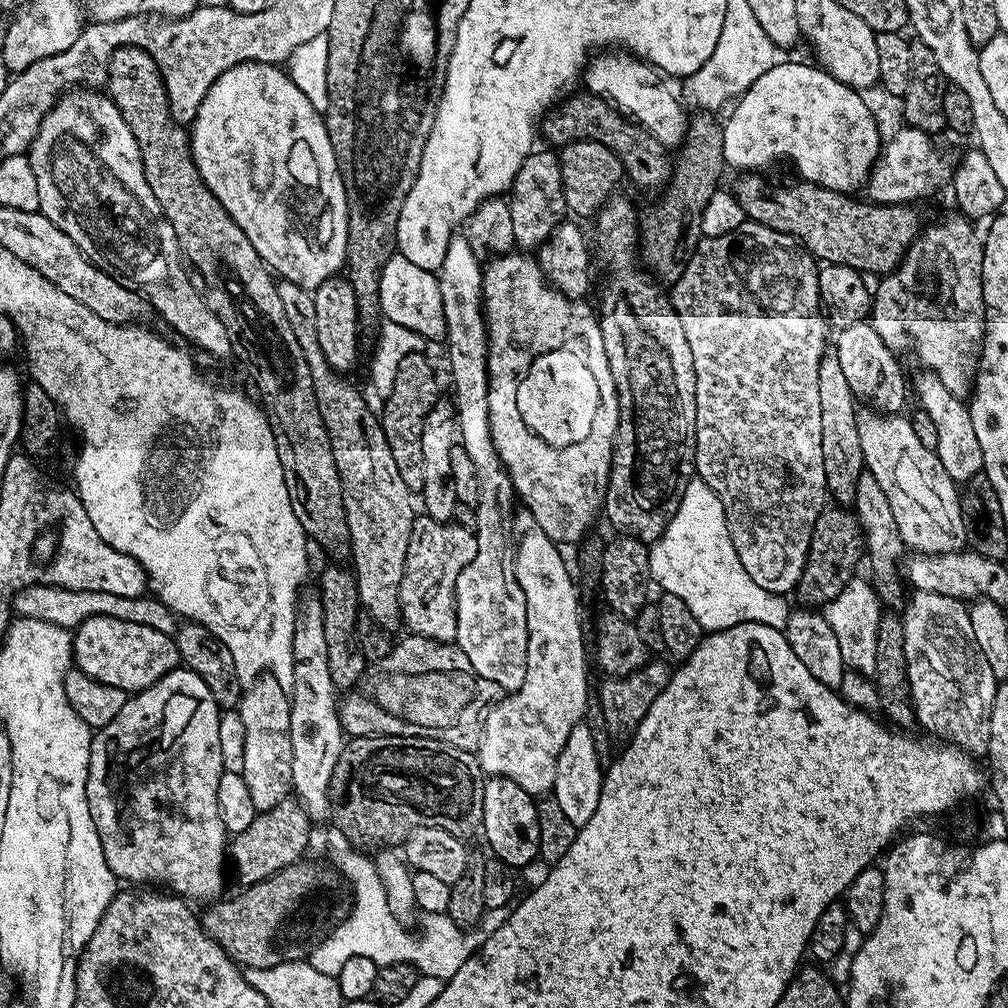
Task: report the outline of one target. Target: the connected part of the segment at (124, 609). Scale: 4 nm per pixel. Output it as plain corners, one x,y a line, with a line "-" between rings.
30,584
15,597
14,612
17,617
29,616
35,620
45,620
63,628
72,630
91,616
113,616
122,618
122,622
138,622
138,626
154,626
162,634
172,636
178,627
177,617
172,609
157,600
151,594
126,598
118,594
105,592
75,592
69,588
55,588
49,584

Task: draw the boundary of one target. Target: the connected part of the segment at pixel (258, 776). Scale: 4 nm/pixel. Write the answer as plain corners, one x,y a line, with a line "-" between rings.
267,674
243,689
238,711
246,725
246,766
243,778
250,786
250,798
257,812
265,812
292,792
292,755
290,754
290,710
292,702
284,687

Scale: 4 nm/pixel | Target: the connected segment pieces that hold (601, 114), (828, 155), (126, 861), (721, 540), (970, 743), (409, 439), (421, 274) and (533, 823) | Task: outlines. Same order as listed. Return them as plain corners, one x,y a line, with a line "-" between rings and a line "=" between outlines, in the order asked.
587,90
577,91
576,94
573,100
565,99
543,117
542,132
544,128
545,138
550,143
556,144
552,146
563,146
572,143
573,140
588,142
593,140
593,145
609,148
619,158
627,179
632,179
638,187
663,189
674,167
674,160
669,149
663,144
656,143
639,124
626,118
625,113
612,107
601,96
594,96
=
778,62
770,70
766,70
766,74
762,74
762,78
758,78
740,97
731,105
732,113
728,116
728,121
723,121
722,127
724,130
724,163
729,169
744,168
745,173
752,174
757,170
764,170
767,164
772,164
775,160
788,159
790,163
796,167
796,172
801,181
810,184
821,184
823,188
833,188
835,192
851,193
852,188
856,188
865,183
868,175
872,172
872,167
876,164
876,159
880,157
880,149
882,147
882,137
879,128
876,125
873,114
866,108
859,91
850,86
846,86
842,82
838,82
838,78
834,78
830,73
825,72
823,67
812,64
784,64
=
181,666
170,674
158,678
158,682
154,682
154,686
129,695
126,706
122,706
122,710
118,710
114,722
110,722
93,735
92,749
88,759
86,798
90,806
90,814
94,818
94,826
98,830
98,838
102,842
102,854
106,854
106,862
117,881
133,880
136,883
133,885
136,886
172,884
171,891
189,901
215,902
225,895
224,864
226,868
226,845
229,843
230,834
224,828
218,806
218,782
225,772
222,766
222,749
218,747
218,722
221,711
221,708
214,702
214,694
210,694
210,686
206,686
206,682
202,682
202,678
198,678
198,674
=
694,478
688,483
686,494
682,494
682,502
674,518
666,526
664,535
659,536
651,545
648,561
652,584
660,587
661,593
669,592
682,598
682,602
686,602
687,609
693,612
694,618
698,620
703,631
728,629
730,626
743,624
746,621
758,622
780,631
788,627
791,609
784,601
787,599
779,592
762,590
762,586
758,586
758,582
754,582
754,578
746,574
746,566
742,566
734,550
732,534
728,530
728,515
724,513
718,494
704,480
=
913,591
911,595
902,619
908,695
915,719
925,733
956,744
973,757
983,757
990,742
990,710
998,681
974,639
968,604
941,594
=
424,352
406,354
402,358
402,366
398,366
398,374
392,383
390,394
383,401
384,416
379,417
380,424
386,434
386,442
390,442
390,454
394,454
394,463
398,466
398,474
402,482
414,494
424,491
424,467
422,466
422,426
426,414
436,404
436,372
427,360
=
394,254
386,262
380,275
380,310
384,320
398,322
398,326
406,326
406,330
414,330
432,342
446,333
446,318
442,306
442,290
436,272
422,270
422,266
414,266
410,258
=
505,776
485,779
482,798
484,822
482,833
492,847
491,855
513,870
521,870
539,857
539,820
537,801
518,782

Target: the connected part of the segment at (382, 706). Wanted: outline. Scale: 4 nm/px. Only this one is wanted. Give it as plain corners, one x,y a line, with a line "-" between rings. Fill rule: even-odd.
415,634
405,635
405,640
400,645
393,647
378,660
371,661
365,667
362,678
352,689
349,689
343,698
339,701
338,707
340,710
340,725
345,730
349,737
357,736
421,736
422,738
430,738
431,740
441,740
450,746
458,746
459,748
467,748
469,750
479,749
480,735
484,729
484,723
488,717
488,709
501,699
502,689
494,682
490,682
486,678
476,675
473,667
470,666
470,660
466,657
464,651
452,642
441,642
439,640
431,640
425,636
417,636

